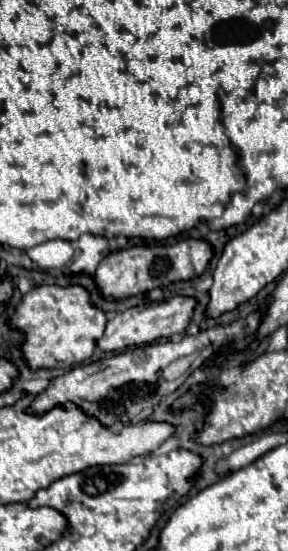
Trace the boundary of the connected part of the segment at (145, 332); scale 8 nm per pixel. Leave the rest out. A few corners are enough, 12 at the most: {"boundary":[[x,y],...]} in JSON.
{"boundary":[[194,298],[134,306],[108,320],[98,348],[144,346],[184,332]]}

